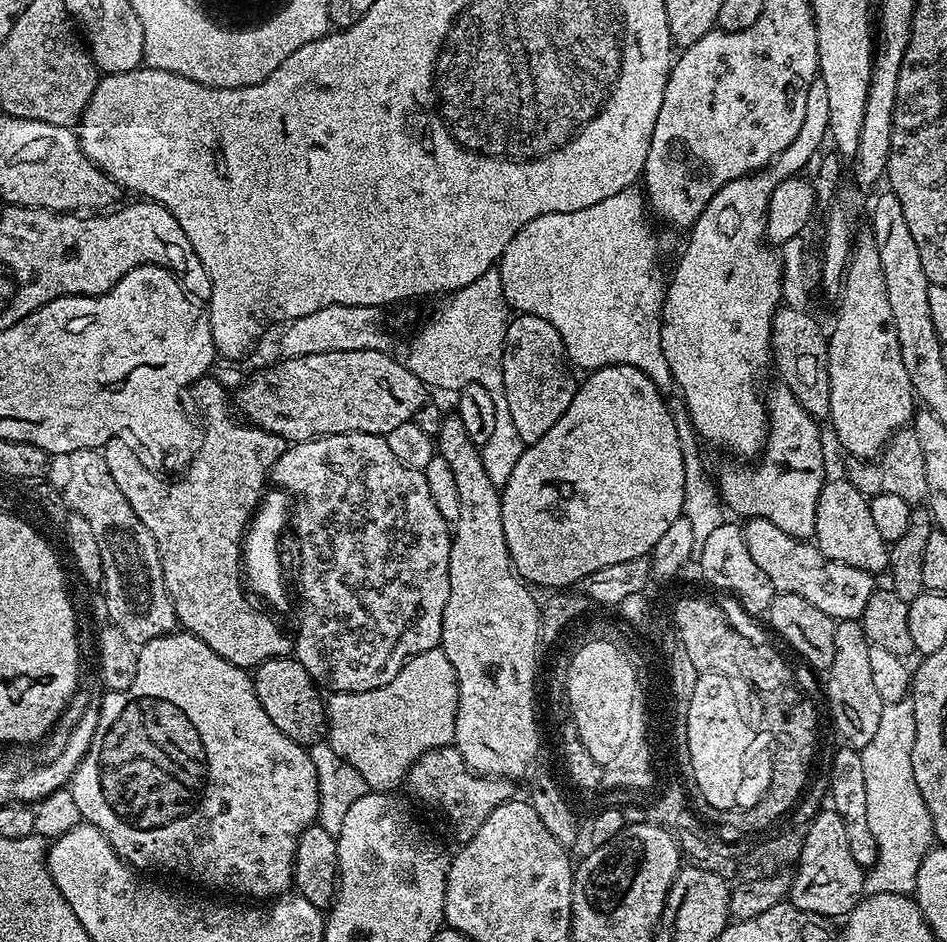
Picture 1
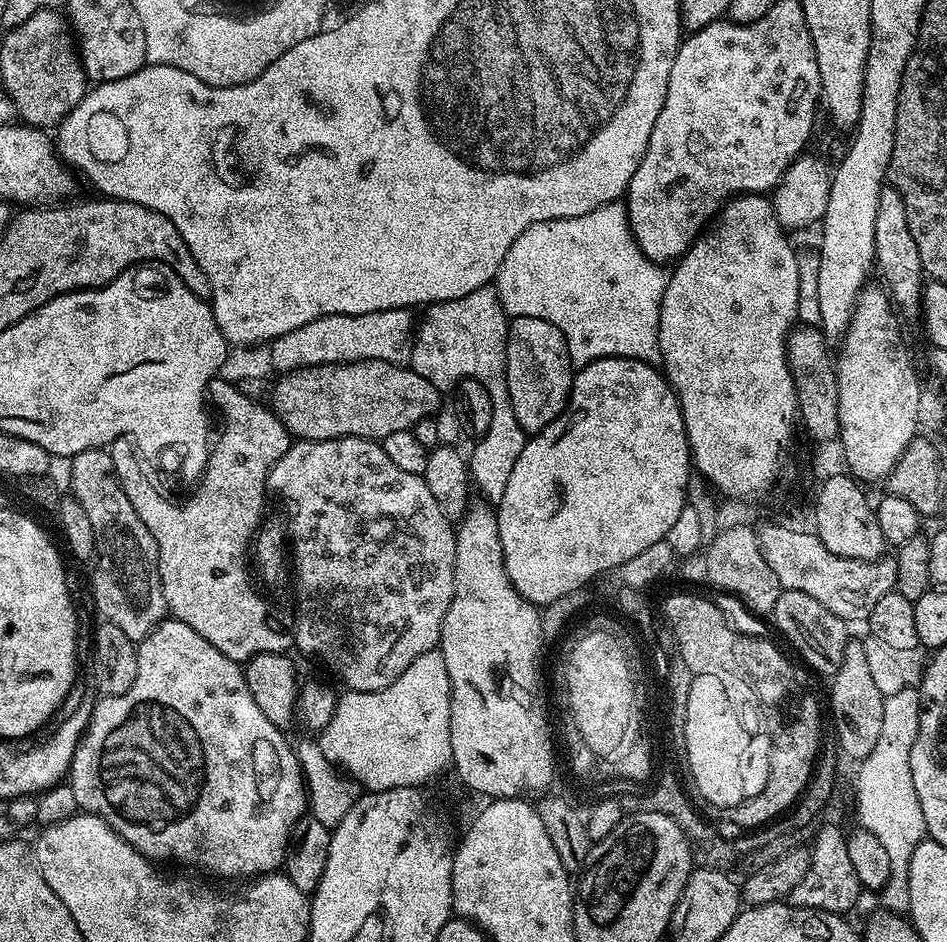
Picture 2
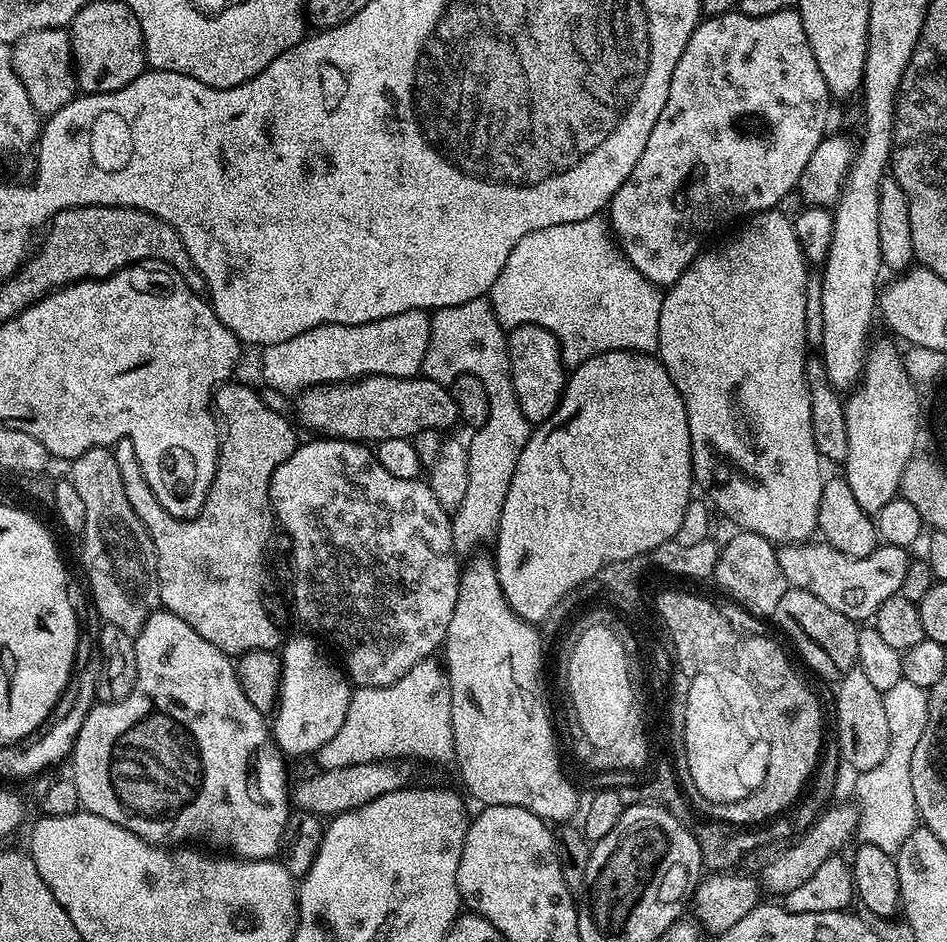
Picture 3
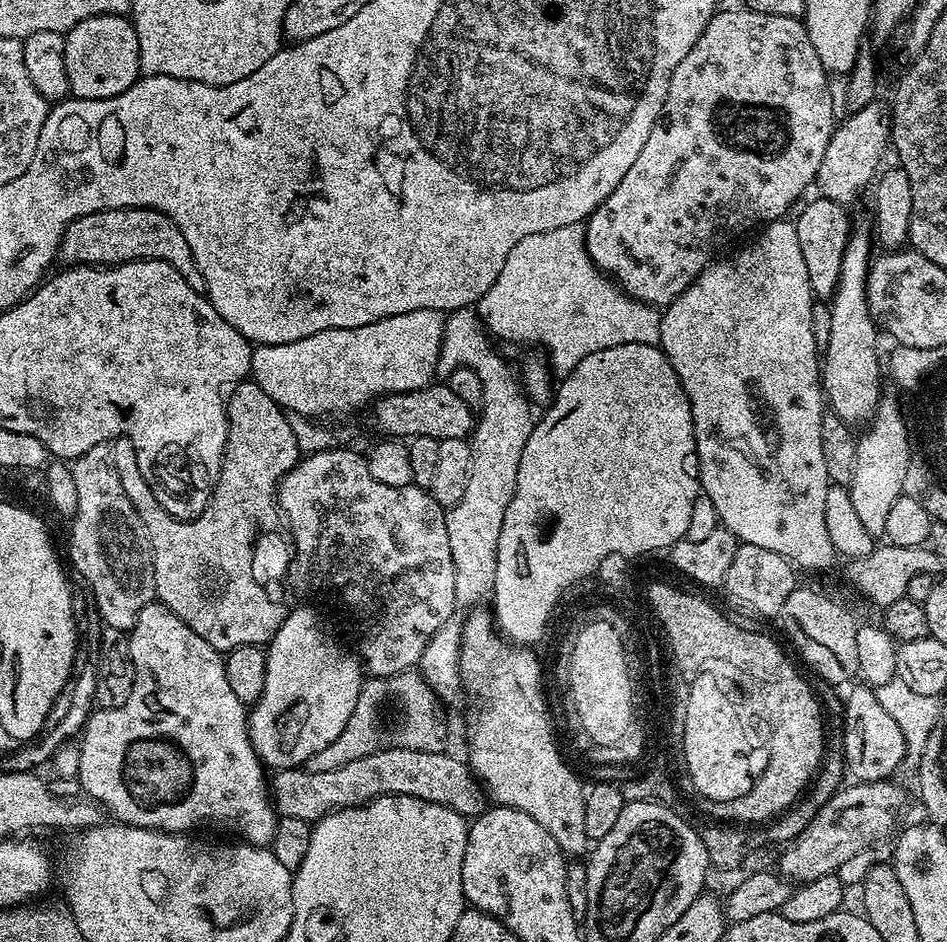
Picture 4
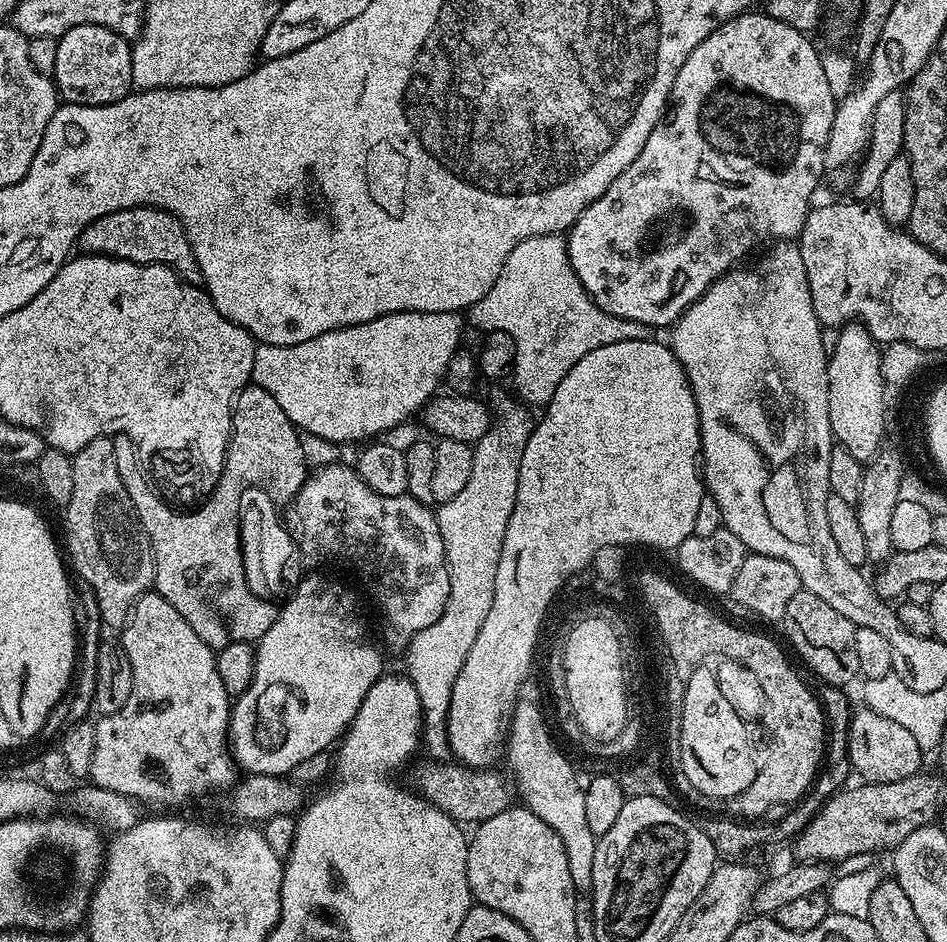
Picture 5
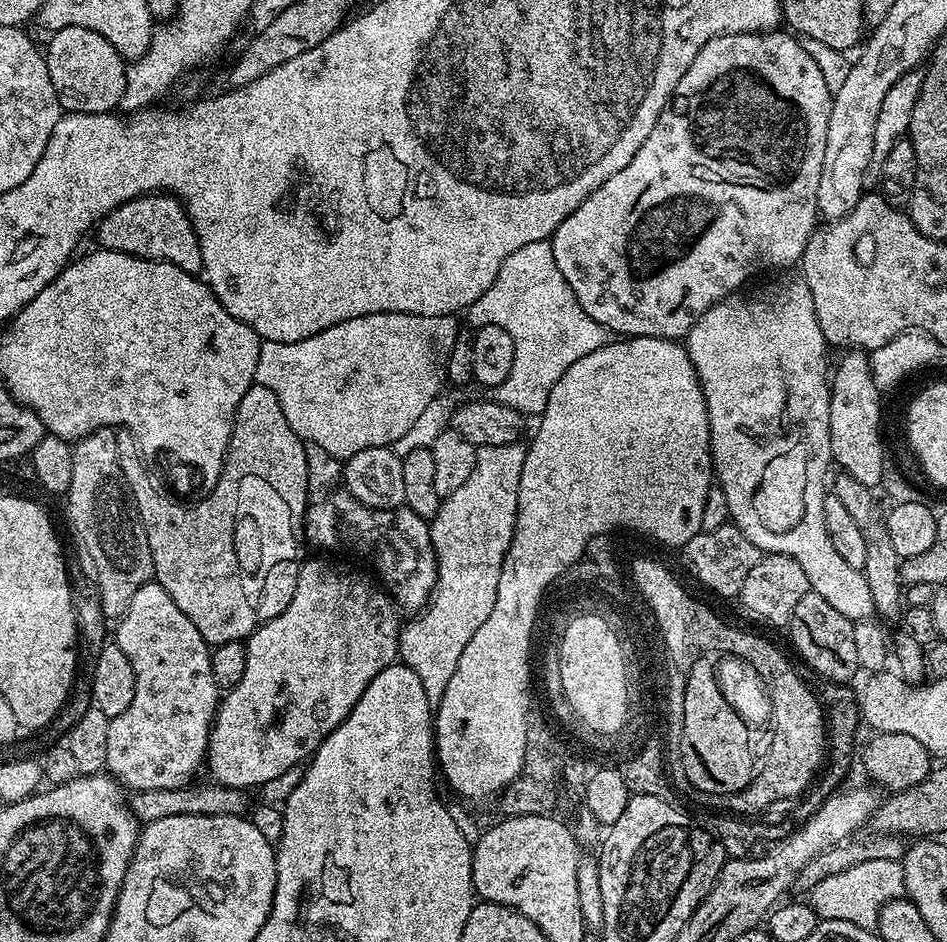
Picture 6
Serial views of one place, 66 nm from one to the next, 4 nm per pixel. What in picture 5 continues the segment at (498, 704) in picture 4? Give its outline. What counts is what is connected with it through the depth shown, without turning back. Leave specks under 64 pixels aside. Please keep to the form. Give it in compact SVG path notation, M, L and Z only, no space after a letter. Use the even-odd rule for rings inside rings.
M530 703L516 704L512 709L512 719L508 721L506 736L506 756L508 768L514 781L515 791L522 799L523 807L528 808L546 826L550 826L562 838L566 858L570 862L570 882L577 893L588 894L592 891L594 874L594 850L598 837L592 833L586 822L586 798L584 784L579 780L578 768L568 764L557 756L556 748L548 742L540 716ZM512 771L512 772L511 772Z

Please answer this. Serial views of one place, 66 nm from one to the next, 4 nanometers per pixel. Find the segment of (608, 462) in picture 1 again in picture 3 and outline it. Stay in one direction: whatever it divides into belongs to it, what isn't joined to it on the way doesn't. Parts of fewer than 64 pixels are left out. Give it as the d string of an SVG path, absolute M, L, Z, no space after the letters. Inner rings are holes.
M607 352L598 354L577 368L571 369L567 377L560 404L545 421L537 423L532 436L526 442L522 454L518 458L518 466L514 466L514 478L510 478L510 490L506 490L506 502L502 506L500 527L496 529L494 545L496 556L494 563L498 582L502 592L508 592L508 599L516 604L525 618L536 620L544 616L548 608L552 608L556 596L568 592L576 580L594 579L608 567L612 560L622 562L634 558L640 548L653 551L662 542L675 537L678 526L682 526L682 518L686 515L686 506L694 499L694 481L692 479L692 447L690 446L690 426L686 418L686 406L682 402L682 394L674 386L666 366L655 355L646 352Z

